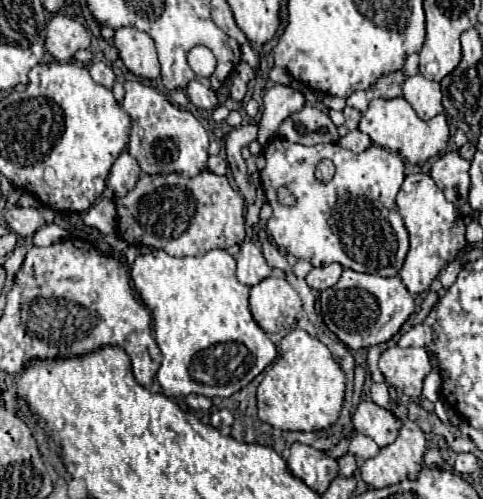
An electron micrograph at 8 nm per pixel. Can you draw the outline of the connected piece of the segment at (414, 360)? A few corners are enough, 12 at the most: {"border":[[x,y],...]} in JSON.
{"border":[[393,346],[379,370],[395,390],[419,398],[431,372],[425,348]]}

